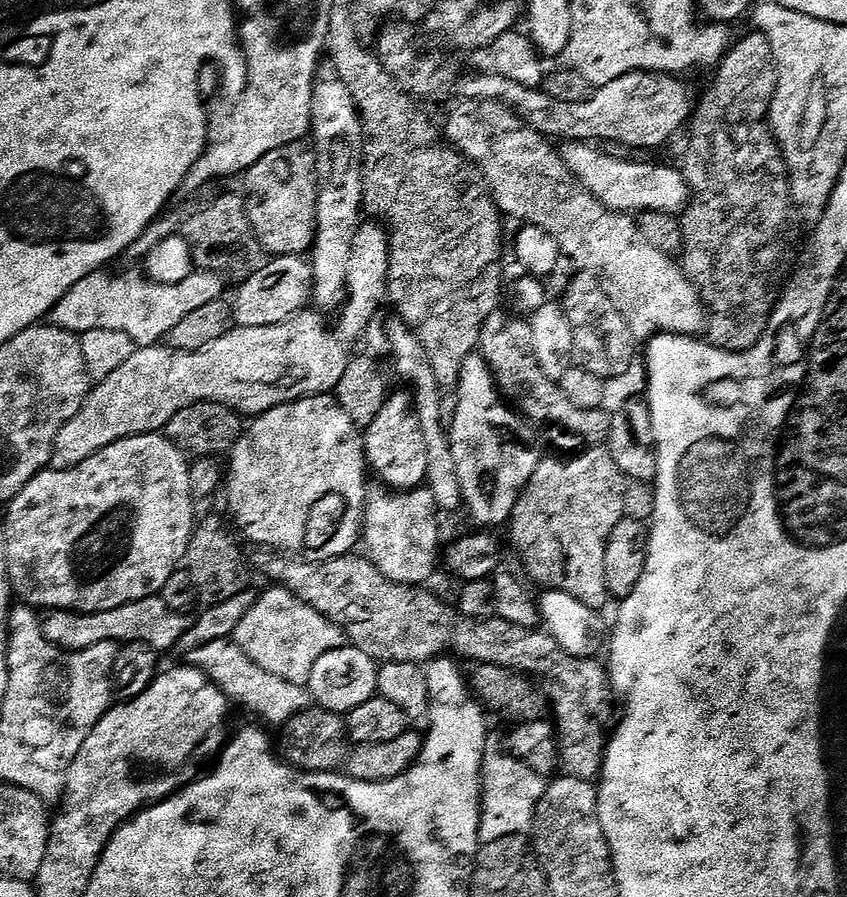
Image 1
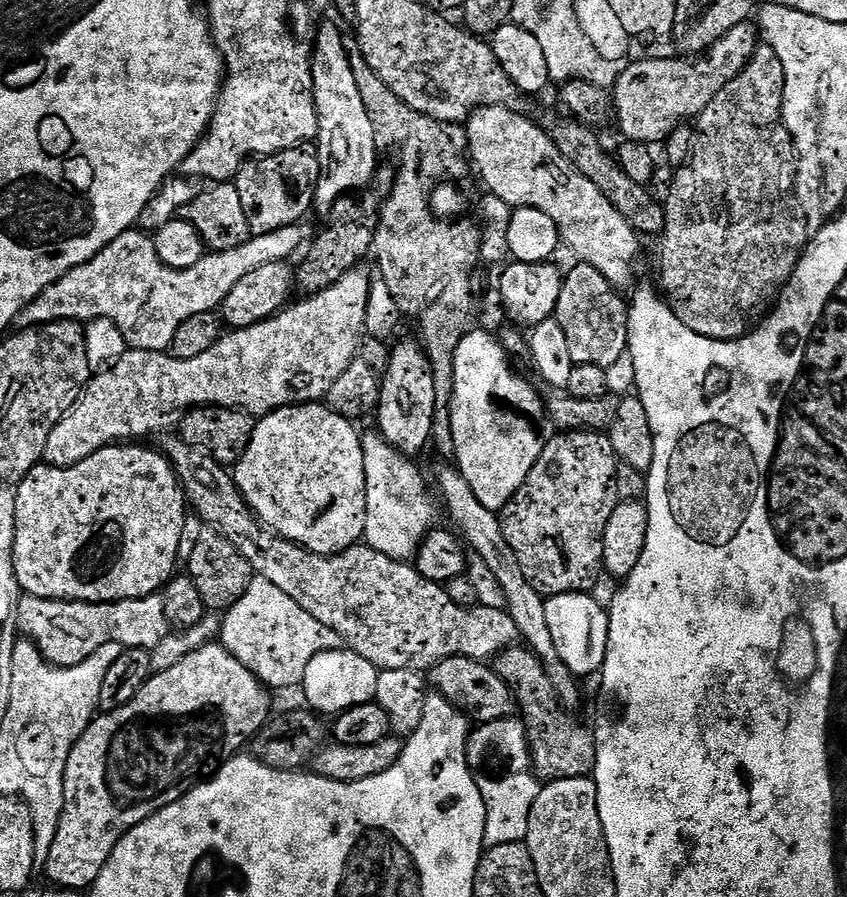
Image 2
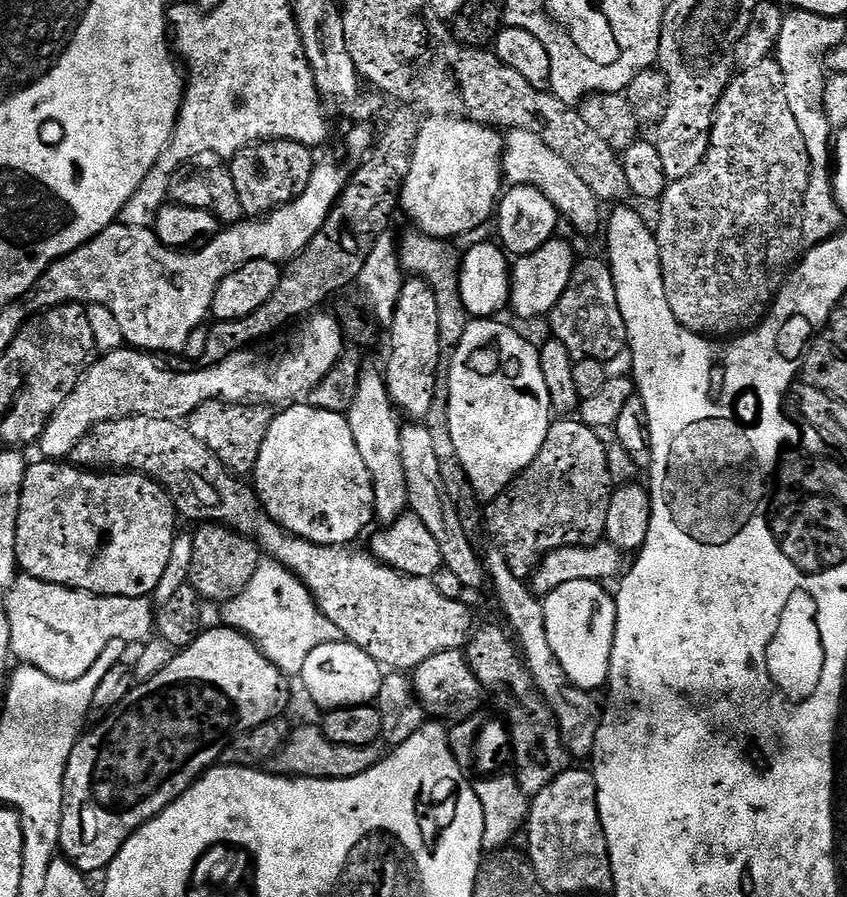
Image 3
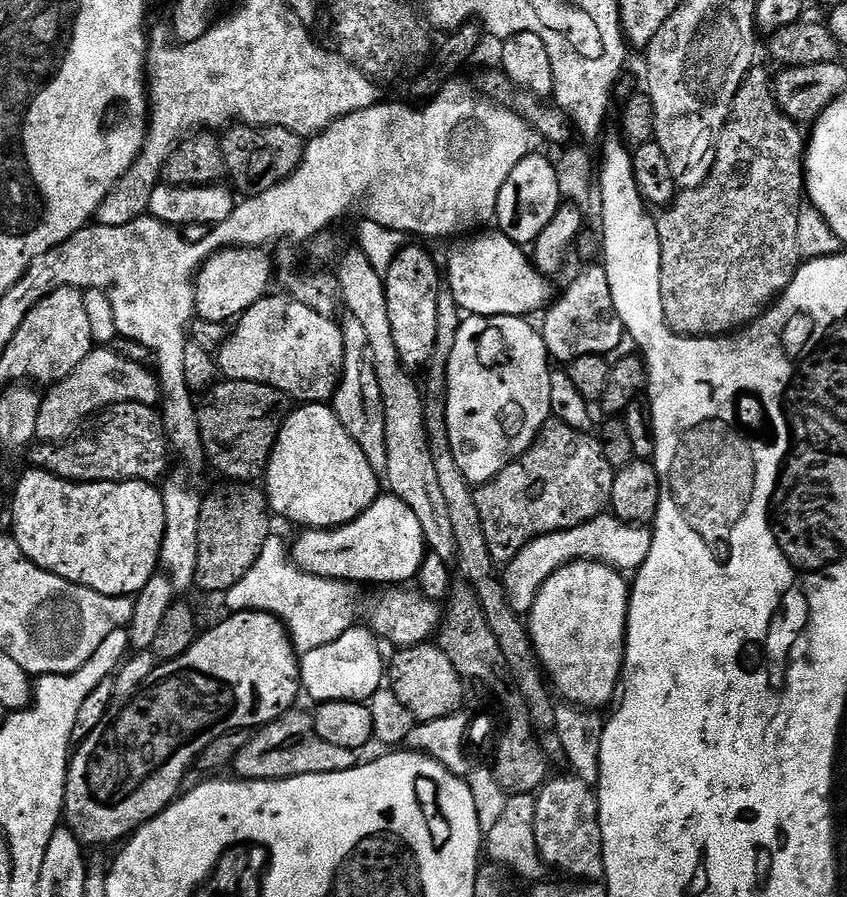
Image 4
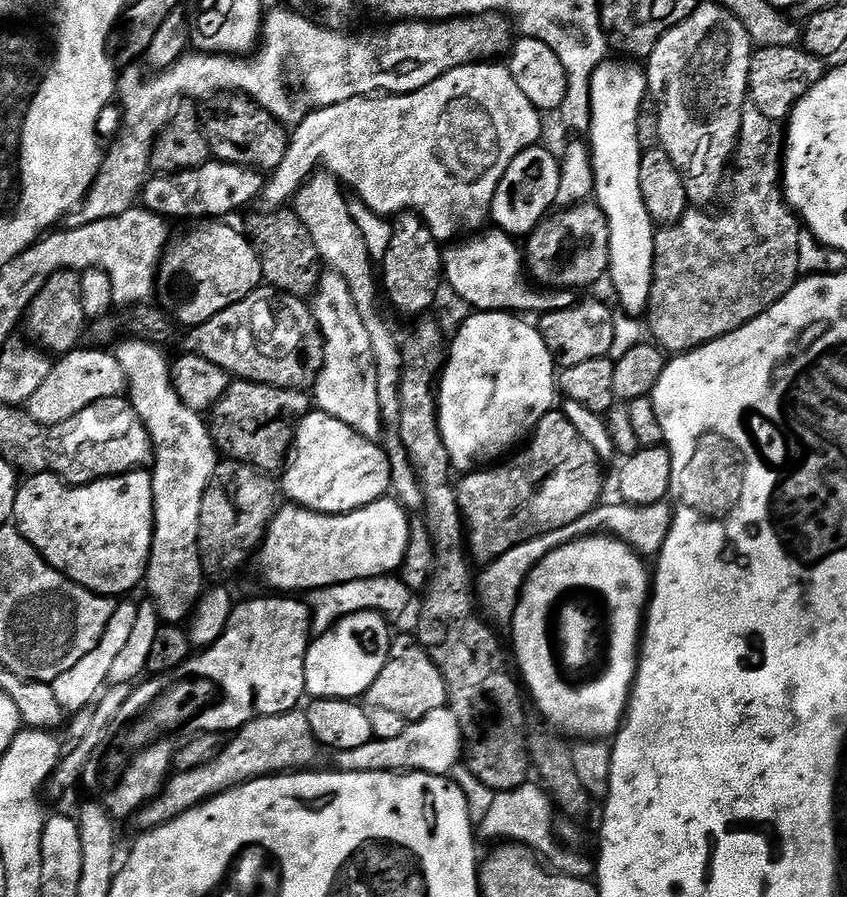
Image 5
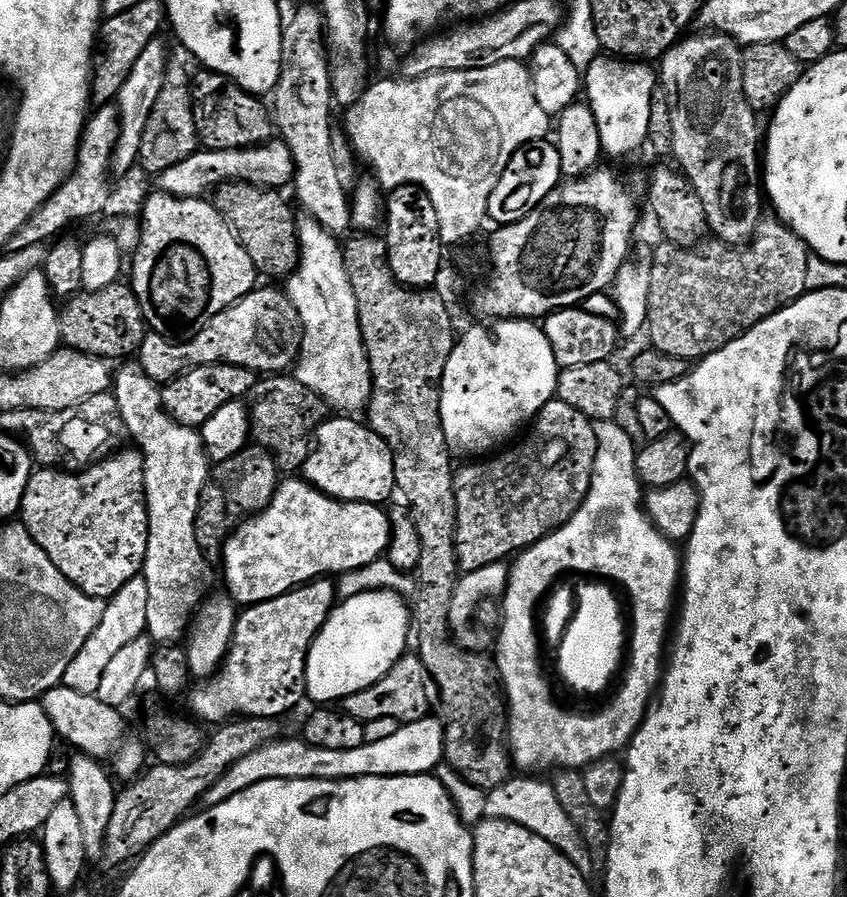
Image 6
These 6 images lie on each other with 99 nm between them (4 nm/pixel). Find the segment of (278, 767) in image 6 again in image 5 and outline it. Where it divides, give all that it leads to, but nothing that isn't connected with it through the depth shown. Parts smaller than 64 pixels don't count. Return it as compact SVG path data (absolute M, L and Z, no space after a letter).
M445 706L434 710L422 720L411 721L397 738L373 739L366 746L337 753L335 767L344 772L416 771L445 776L459 765L463 745L460 720L450 706Z

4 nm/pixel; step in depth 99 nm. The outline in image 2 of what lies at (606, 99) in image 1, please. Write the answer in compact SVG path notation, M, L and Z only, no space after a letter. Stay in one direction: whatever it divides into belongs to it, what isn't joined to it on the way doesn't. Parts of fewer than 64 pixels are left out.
M745 22L734 26L734 30L708 49L704 58L708 60L701 64L677 58L639 60L637 64L629 64L617 76L614 85L614 124L621 137L633 144L649 146L655 146L659 140L660 143L667 141L674 129L688 119L699 117L730 81L744 73L761 40L757 25Z

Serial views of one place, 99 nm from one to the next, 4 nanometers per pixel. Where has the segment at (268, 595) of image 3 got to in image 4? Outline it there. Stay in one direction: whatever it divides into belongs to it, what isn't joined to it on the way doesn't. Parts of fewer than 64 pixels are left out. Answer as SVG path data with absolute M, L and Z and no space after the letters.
M273 534L269 536L266 546L262 546L262 554L258 554L258 562L254 562L254 566L246 570L246 578L242 578L242 582L238 582L229 592L223 593L222 600L228 607L229 613L265 612L276 616L287 628L297 653L303 654L310 650L318 650L318 646L326 646L342 638L342 634L346 634L346 630L350 630L357 623L356 600L348 588L351 587L347 583L327 580L302 571L292 560L289 545L287 543L284 545L284 540L279 534Z

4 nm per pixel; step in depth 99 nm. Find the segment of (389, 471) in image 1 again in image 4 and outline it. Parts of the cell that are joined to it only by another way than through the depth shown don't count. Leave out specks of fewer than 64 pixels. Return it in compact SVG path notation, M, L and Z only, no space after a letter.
M410 244L400 248L387 275L383 277L384 289L386 290L386 306L390 306L390 326L394 330L394 344L398 346L398 358L409 370L417 370L416 368L424 370L432 360L438 338L438 318L442 315L442 308L440 308L442 272L441 269L440 272L436 269L436 260L426 249Z

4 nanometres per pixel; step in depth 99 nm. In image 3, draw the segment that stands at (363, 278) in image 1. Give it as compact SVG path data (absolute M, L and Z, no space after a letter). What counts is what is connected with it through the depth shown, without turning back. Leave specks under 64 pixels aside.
M320 310L309 315L303 324L304 328L298 329L289 338L288 349L269 360L256 360L254 351L245 350L233 353L221 364L209 368L197 367L197 372L171 372L168 368L159 368L155 355L131 346L103 353L84 369L70 398L66 398L66 402L62 402L50 418L38 441L38 449L44 455L41 457L48 462L67 461L74 446L78 446L78 442L82 442L94 426L107 420L157 416L180 422L207 400L223 400L226 404L259 402L284 406L307 397L344 355L346 341L339 321L327 311Z

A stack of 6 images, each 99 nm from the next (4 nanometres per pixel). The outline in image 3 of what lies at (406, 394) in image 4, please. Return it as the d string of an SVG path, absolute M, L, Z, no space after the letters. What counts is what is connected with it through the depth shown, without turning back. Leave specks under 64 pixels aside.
M408 422L400 430L400 446L402 450L402 474L406 474L406 494L411 515L417 516L430 530L434 542L438 542L438 550L442 554L442 565L450 570L450 574L458 577L465 590L485 587L486 570L480 555L472 549L472 538L462 526L456 514L456 507L450 498L446 498L446 490L442 490L442 473L438 471L438 457L434 454L430 430L420 422Z

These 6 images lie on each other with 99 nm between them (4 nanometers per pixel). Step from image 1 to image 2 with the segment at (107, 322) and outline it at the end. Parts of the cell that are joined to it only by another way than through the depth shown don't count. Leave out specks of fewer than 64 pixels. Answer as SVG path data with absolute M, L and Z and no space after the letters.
M292 224L265 236L253 236L242 246L234 246L234 250L209 251L189 269L172 269L159 260L151 235L129 230L114 238L114 242L107 244L94 258L46 286L30 306L20 311L15 327L33 328L59 320L87 322L106 318L122 330L129 349L163 352L171 349L174 334L178 334L178 326L182 326L186 318L216 312L246 274L258 270L258 266L291 261L291 256L305 247L307 236L304 226Z

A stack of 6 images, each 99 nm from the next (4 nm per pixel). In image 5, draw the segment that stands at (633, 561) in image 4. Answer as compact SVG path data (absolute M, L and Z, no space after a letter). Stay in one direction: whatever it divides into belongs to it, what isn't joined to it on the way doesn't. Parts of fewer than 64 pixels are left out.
M665 502L638 508L635 504L615 503L601 503L582 518L578 518L578 522L570 522L570 526L562 526L558 530L547 532L538 538L530 538L526 542L514 546L514 550L506 550L506 554L502 554L502 558L487 565L481 571L484 573L481 576L479 573L478 576L478 604L483 615L493 625L511 625L512 616L516 613L516 607L520 601L520 592L524 589L528 575L538 566L538 562L542 562L542 558L546 558L546 554L550 554L554 549L568 544L571 540L579 540L581 536L605 532L607 535L615 536L618 540L623 540L635 552L640 553L641 557L652 558L660 553L672 529L673 505Z

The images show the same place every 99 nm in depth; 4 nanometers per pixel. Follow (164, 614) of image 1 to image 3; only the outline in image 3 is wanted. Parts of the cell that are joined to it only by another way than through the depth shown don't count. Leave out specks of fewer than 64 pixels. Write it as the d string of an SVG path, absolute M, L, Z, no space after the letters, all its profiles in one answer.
M23 574L17 575L8 592L6 618L10 624L12 656L18 658L20 664L33 664L35 668L42 670L42 674L62 682L82 678L82 674L86 674L86 670L90 670L90 666L98 662L98 654L102 654L102 650L106 650L110 642L121 640L126 646L136 643L139 645L147 641L154 632L154 604L147 596L95 596Z

